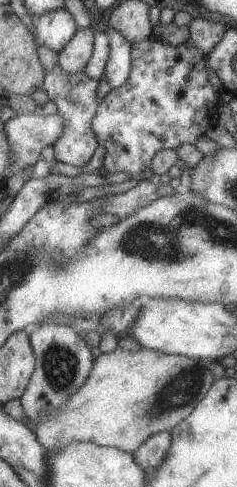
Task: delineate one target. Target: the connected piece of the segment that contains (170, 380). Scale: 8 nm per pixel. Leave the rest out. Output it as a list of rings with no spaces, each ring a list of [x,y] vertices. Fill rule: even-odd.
[[[117,347],[111,352],[99,353],[92,372],[80,391],[70,397],[53,415],[44,415],[39,425],[32,423],[32,426],[37,431],[38,440],[47,451],[65,447],[76,441],[114,447],[132,454],[145,439],[154,433],[170,432],[193,412],[213,384],[210,365],[211,362],[206,360],[192,359],[185,355],[170,355],[145,347],[139,350]]]

